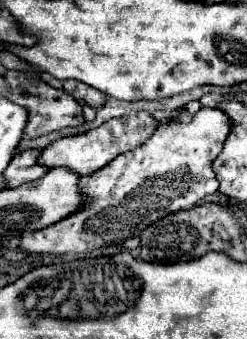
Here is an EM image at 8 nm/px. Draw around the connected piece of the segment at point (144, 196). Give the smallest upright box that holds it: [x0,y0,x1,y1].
[20,108,230,254]

